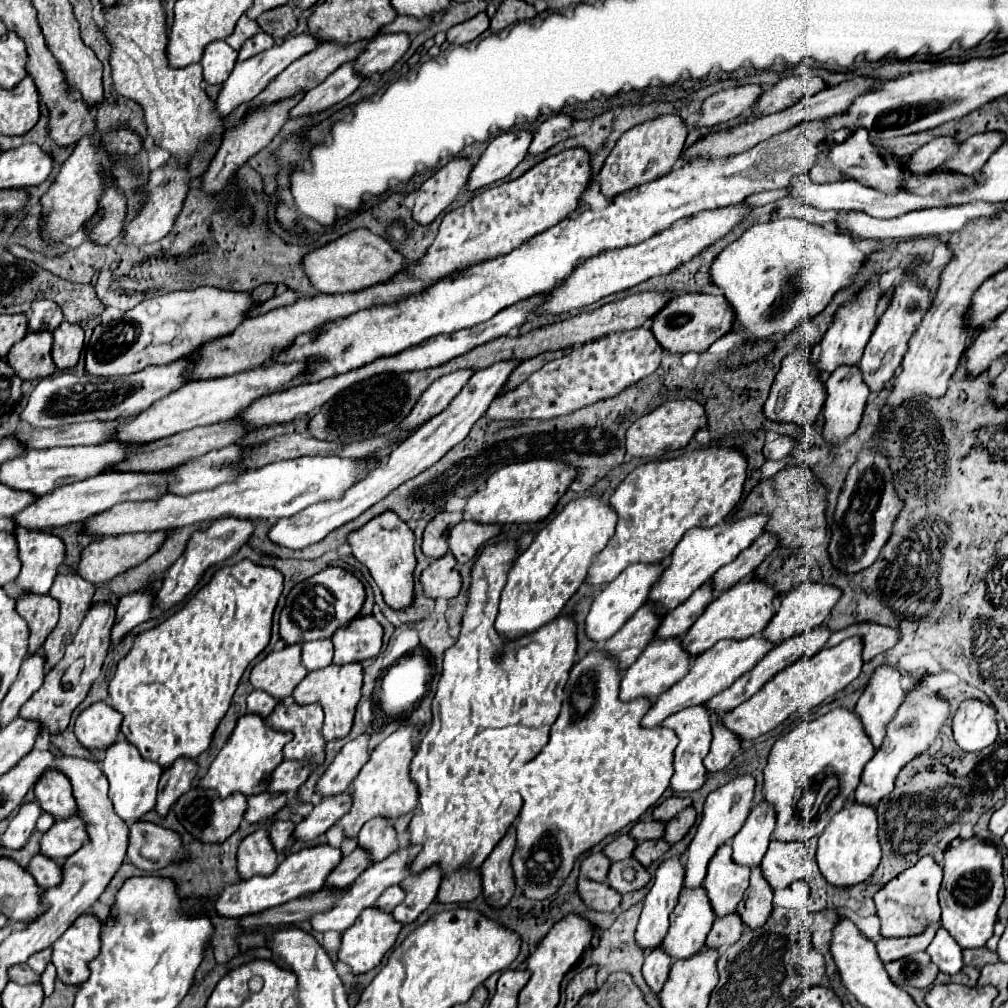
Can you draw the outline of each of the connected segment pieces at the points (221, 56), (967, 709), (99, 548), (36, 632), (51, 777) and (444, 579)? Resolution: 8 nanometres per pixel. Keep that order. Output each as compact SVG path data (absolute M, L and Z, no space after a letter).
M224 40L208 44L202 58L204 80L208 84L224 84L224 80L228 80L236 64L236 58L238 58L238 52L230 48Z
M964 700L952 718L952 730L964 752L980 752L998 738L996 710L980 700Z
M170 530L164 532L130 532L130 534L120 534L120 536L104 536L100 540L94 540L92 544L88 544L88 548L82 550L82 560L78 562L78 574L82 574L84 580L92 582L92 584L100 584L100 582L108 582L114 576L126 572L128 568L134 568L136 564L142 564L144 560L148 560L148 556L156 554L156 548L160 548L160 544L164 544L164 536Z
M50 594L48 596L20 596L16 610L30 626L28 654L38 652L42 648L46 636L58 624L60 602L56 598L52 598Z
M48 770L44 772L44 776L40 776L40 780L34 786L34 794L42 810L50 812L56 820L76 812L72 784L68 784L68 778L56 770Z
M448 552L442 558L434 560L420 576L420 582L424 586L424 594L428 598L454 598L460 592L462 580L456 568L454 556Z

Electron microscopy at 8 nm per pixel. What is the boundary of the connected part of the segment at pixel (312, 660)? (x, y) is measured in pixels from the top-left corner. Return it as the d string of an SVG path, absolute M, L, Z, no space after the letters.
M316 640L302 644L302 664L306 670L318 670L332 664L332 640Z

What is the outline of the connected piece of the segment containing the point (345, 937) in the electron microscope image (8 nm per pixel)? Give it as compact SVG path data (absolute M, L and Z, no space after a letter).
M376 906L366 908L358 916L356 924L352 928L344 930L344 934L342 934L342 946L338 950L338 958L342 962L346 962L352 968L354 974L368 972L374 966L378 966L380 960L382 960L382 956L394 946L400 928L402 928L402 924L390 912L380 912L380 908L376 908Z

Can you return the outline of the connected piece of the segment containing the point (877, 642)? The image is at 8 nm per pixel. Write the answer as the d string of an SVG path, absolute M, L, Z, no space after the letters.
M864 622L864 624L850 624L844 630L838 630L826 644L826 648L840 644L842 640L850 636L862 636L864 640L864 662L872 660L874 656L894 648L900 640L900 630L892 626L882 626L876 622Z

